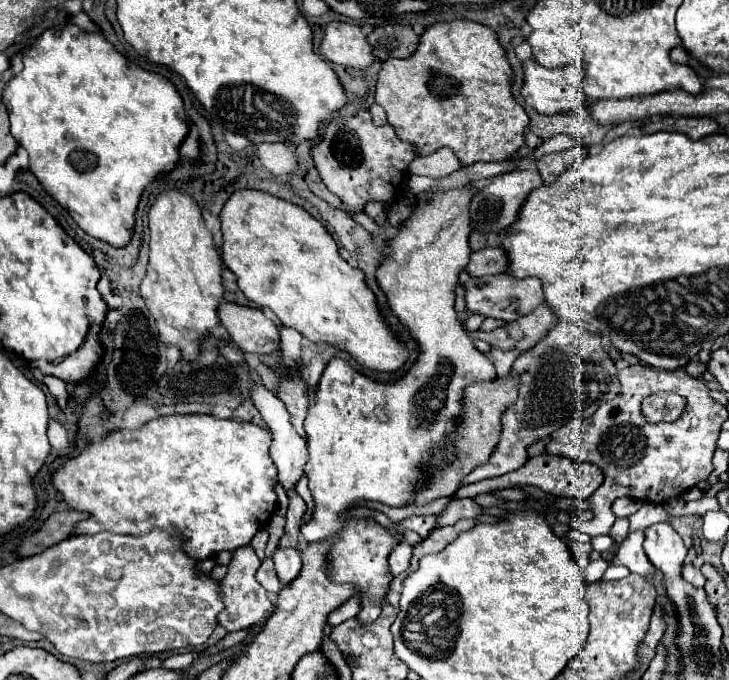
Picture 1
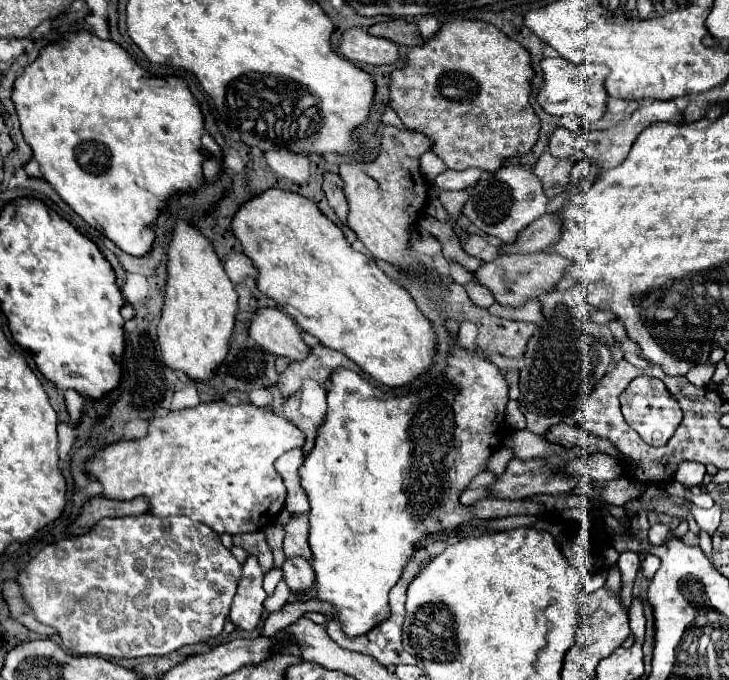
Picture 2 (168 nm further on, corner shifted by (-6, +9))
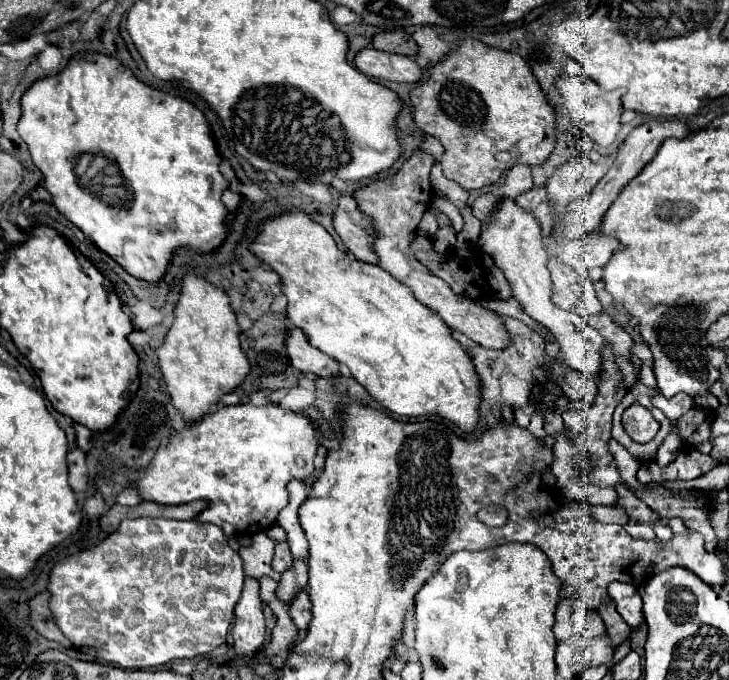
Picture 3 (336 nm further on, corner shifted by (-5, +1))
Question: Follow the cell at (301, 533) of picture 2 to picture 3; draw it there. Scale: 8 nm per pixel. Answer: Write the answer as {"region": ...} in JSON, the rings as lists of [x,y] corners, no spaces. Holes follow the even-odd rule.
{"region":[[[294,560],[292,568],[282,574],[282,580],[278,582],[278,588],[276,588],[276,596],[278,596],[278,600],[282,600],[288,606],[290,600],[294,598],[294,594],[300,592],[300,588],[306,588],[306,586],[308,586],[306,562]]]}

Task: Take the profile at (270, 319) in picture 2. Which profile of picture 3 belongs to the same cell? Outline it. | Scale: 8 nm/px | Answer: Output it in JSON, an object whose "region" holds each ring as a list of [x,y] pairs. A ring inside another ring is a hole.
{"region":[[[294,328],[288,334],[288,356],[292,366],[298,372],[304,374],[314,374],[314,376],[340,376],[340,364],[336,360],[332,360],[330,356],[326,356],[324,352],[320,352],[318,348],[314,348],[308,342],[308,336],[304,336],[304,332],[300,332],[300,328]]]}

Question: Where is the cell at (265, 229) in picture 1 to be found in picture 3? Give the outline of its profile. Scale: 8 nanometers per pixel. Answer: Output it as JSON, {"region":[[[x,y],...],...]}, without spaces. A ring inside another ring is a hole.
{"region":[[[288,212],[270,218],[260,226],[260,236],[252,244],[252,252],[282,278],[282,294],[288,298],[288,318],[294,326],[306,332],[310,344],[330,358],[346,364],[352,376],[368,390],[368,394],[398,416],[438,414],[462,432],[474,432],[480,420],[482,386],[470,354],[454,340],[446,322],[418,302],[402,282],[392,278],[384,268],[368,262],[350,260],[338,250],[334,238],[324,226],[310,220],[304,212]],[[340,260],[348,260],[350,268],[342,270]]]}

